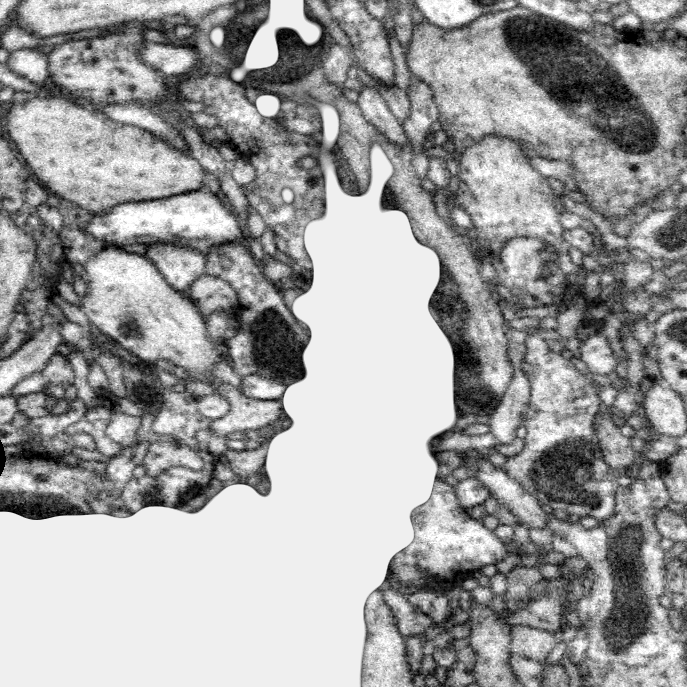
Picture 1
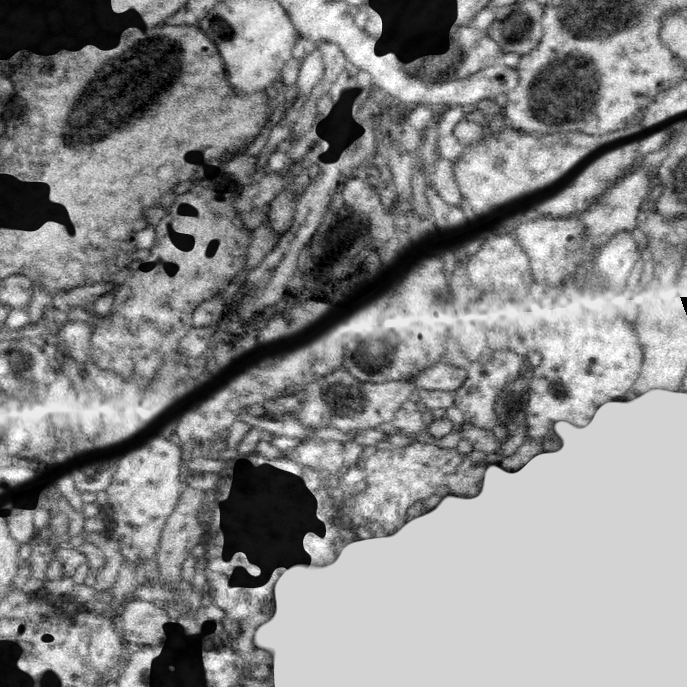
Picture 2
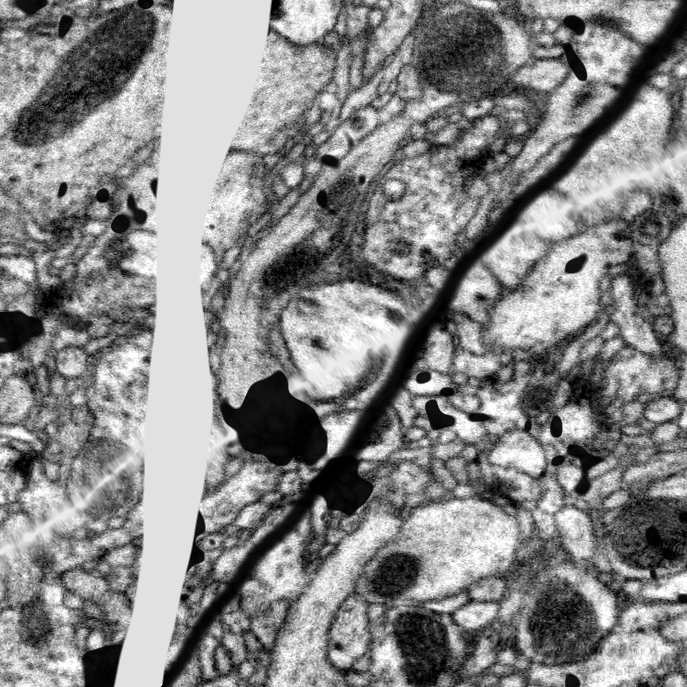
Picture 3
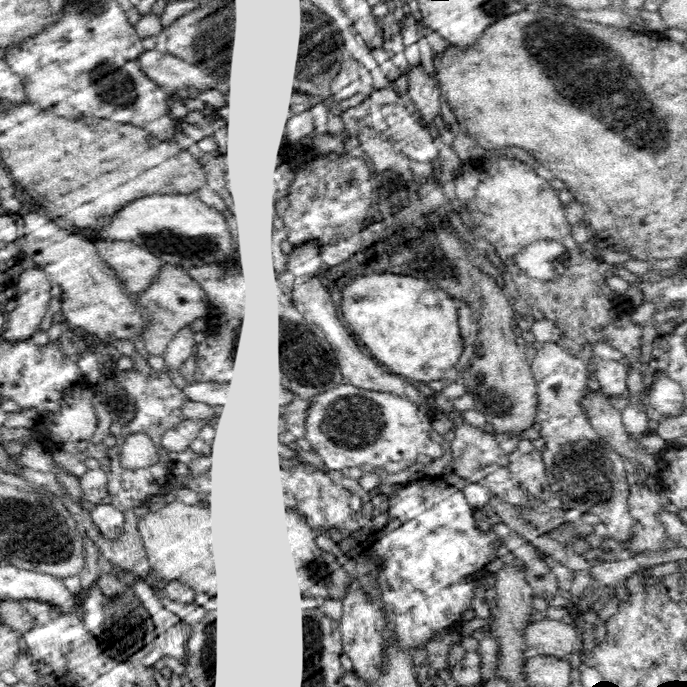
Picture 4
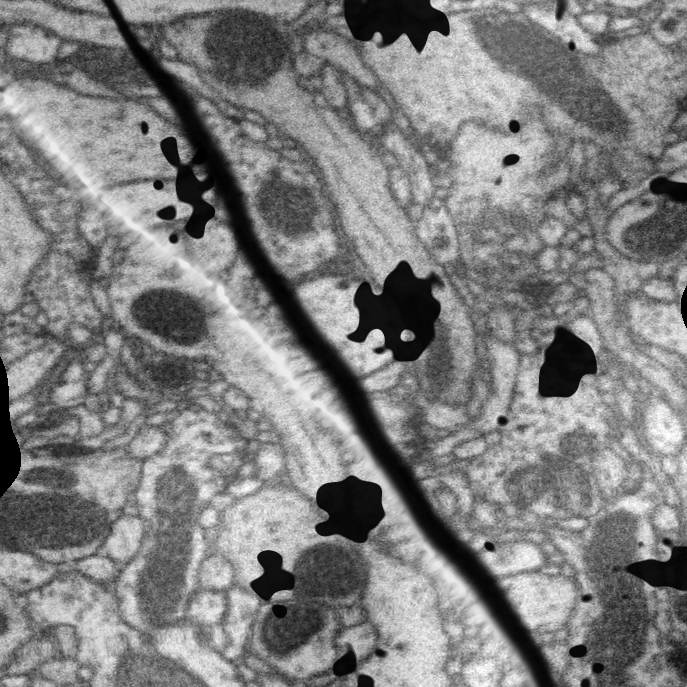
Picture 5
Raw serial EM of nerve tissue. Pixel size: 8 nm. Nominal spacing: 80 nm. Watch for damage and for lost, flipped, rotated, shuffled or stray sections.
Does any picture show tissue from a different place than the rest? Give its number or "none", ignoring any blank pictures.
none

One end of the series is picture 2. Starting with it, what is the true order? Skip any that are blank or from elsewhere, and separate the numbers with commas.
2, 4, 3, 1, 5

